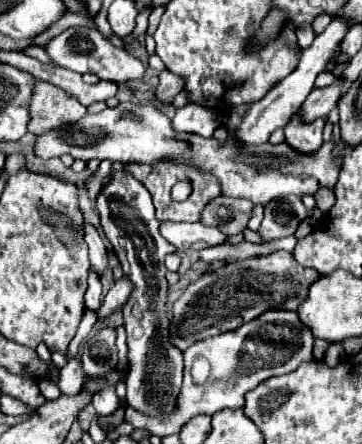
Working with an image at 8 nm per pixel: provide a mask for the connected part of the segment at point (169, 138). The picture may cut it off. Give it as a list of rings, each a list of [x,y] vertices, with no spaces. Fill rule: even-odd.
[[[150,101],[148,105],[120,103],[116,109],[104,109],[102,113],[88,113],[80,121],[56,127],[48,133],[36,135],[34,155],[40,159],[52,159],[62,155],[72,155],[74,159],[90,161],[90,159],[110,159],[120,163],[156,163],[158,159],[178,159],[182,163],[190,163],[200,171],[212,173],[222,183],[222,195],[250,199],[254,205],[270,203],[282,195],[314,195],[320,187],[334,187],[340,171],[340,163],[332,159],[332,143],[324,143],[318,155],[298,155],[288,143],[262,147],[238,147],[234,145],[234,127],[238,127],[238,119],[246,115],[250,107],[236,107],[228,111],[230,135],[224,145],[216,139],[204,139],[200,135],[176,133],[172,129],[170,119]]]

